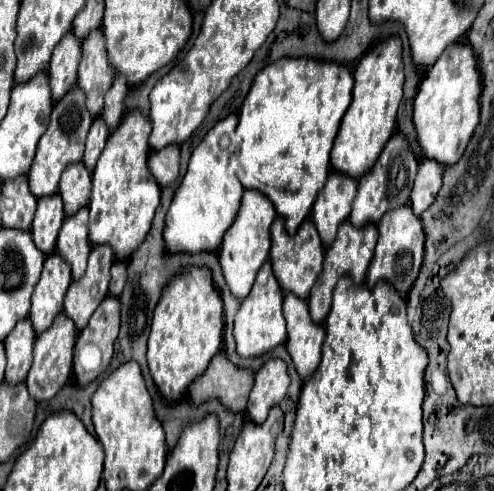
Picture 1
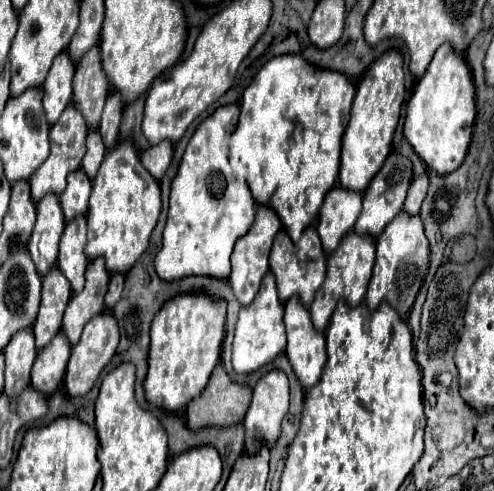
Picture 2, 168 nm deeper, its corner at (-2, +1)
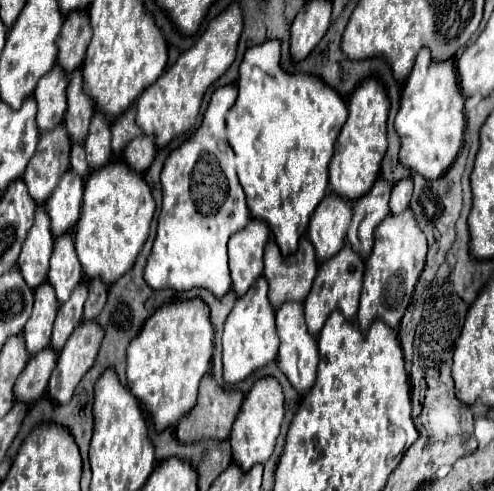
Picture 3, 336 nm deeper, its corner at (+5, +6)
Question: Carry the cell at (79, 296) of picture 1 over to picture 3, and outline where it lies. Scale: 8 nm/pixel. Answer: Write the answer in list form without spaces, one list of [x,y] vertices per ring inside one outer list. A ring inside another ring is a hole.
[[[81,282],[77,286],[77,290],[73,290],[71,298],[65,304],[59,306],[57,320],[55,320],[55,326],[53,326],[53,338],[51,338],[51,348],[55,352],[59,352],[65,346],[69,334],[81,322],[85,300],[87,300],[87,286],[85,286],[85,282]]]

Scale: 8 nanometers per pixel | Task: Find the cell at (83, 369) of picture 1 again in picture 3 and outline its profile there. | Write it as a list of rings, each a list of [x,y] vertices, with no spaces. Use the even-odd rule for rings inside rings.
[[[93,320],[81,322],[73,330],[67,344],[59,352],[57,370],[51,374],[49,380],[49,396],[55,402],[59,404],[69,402],[75,386],[83,378],[83,374],[93,366],[101,340],[103,340],[101,326],[97,326],[97,322]]]

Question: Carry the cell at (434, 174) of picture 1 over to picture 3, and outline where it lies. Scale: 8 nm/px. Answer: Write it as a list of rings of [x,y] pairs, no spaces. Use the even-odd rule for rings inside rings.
[[[409,178],[407,180],[399,180],[391,190],[391,200],[389,200],[391,214],[401,214],[403,210],[407,210],[411,194],[413,194],[413,182]]]

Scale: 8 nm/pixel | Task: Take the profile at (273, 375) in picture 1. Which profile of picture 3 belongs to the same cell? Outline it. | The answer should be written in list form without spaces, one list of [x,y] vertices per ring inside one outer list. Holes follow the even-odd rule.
[[[261,378],[253,384],[251,392],[247,394],[243,406],[241,406],[241,412],[233,424],[233,430],[231,430],[231,436],[229,436],[229,444],[231,444],[231,456],[233,456],[233,462],[237,466],[241,466],[241,470],[249,472],[253,468],[253,464],[261,462],[265,464],[273,450],[275,450],[275,442],[277,442],[277,436],[279,436],[279,430],[281,430],[281,422],[283,422],[283,392],[281,392],[281,386],[275,378]]]

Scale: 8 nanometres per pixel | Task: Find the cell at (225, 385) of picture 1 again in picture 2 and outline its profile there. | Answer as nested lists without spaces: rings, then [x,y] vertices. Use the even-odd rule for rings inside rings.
[[[222,363],[216,365],[216,371],[212,371],[212,379],[208,381],[208,387],[204,387],[204,391],[192,399],[186,407],[186,423],[190,429],[200,429],[200,427],[228,427],[228,425],[236,425],[244,419],[246,411],[248,411],[248,403],[252,397],[252,389],[244,383],[236,383],[228,377],[226,369]]]

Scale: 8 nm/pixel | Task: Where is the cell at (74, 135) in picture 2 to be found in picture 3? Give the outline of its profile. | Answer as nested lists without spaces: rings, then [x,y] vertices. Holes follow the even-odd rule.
[[[63,124],[47,134],[41,134],[35,156],[29,160],[23,174],[23,182],[37,204],[43,204],[45,198],[49,198],[61,176],[69,170],[69,154],[71,140]]]

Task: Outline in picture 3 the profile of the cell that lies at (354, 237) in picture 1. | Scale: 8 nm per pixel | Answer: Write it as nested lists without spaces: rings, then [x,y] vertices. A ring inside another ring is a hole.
[[[343,246],[333,258],[323,262],[319,266],[317,278],[313,282],[313,288],[305,300],[305,318],[307,318],[307,328],[313,336],[317,336],[327,320],[327,316],[333,310],[339,310],[347,320],[353,320],[359,308],[359,294],[361,294],[361,284],[363,284],[363,272],[365,264],[363,258],[351,250],[351,246]]]

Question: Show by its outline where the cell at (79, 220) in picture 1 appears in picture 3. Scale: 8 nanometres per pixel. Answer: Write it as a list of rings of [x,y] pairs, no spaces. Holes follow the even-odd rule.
[[[71,234],[65,238],[55,238],[55,250],[51,254],[51,268],[47,274],[47,282],[53,286],[59,304],[67,302],[73,288],[83,282],[83,270],[77,260],[75,242]]]

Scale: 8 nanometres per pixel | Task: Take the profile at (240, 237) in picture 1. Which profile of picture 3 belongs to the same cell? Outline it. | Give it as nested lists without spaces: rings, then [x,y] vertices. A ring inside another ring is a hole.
[[[249,220],[241,232],[229,238],[229,266],[233,290],[243,296],[249,286],[263,274],[263,248],[269,240],[269,226],[265,222]]]

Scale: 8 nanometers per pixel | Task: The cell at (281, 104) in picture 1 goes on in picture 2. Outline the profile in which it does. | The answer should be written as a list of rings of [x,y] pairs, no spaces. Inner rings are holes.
[[[300,55],[266,61],[242,95],[238,125],[228,139],[230,167],[246,181],[256,207],[268,205],[276,211],[292,243],[300,241],[326,191],[338,181],[340,139],[354,95],[356,89],[344,73],[316,69]]]

